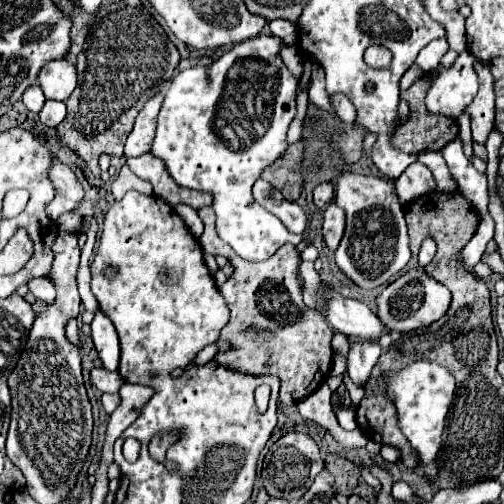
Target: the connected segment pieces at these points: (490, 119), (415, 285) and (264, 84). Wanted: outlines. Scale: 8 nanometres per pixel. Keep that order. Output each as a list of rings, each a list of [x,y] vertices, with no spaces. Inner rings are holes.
[[[480,60],[474,62],[474,70],[480,80],[480,90],[478,90],[476,98],[472,100],[472,104],[464,112],[470,116],[474,142],[484,144],[490,130],[494,128],[494,90],[492,90],[494,78],[492,78],[488,66],[482,64]]]
[[[412,268],[400,278],[396,278],[394,282],[390,282],[388,286],[380,288],[376,296],[376,306],[378,306],[378,318],[388,328],[398,330],[398,332],[410,332],[422,326],[430,326],[432,322],[440,320],[446,314],[450,300],[452,300],[450,290],[444,284],[436,282],[422,268]]]
[[[260,34],[232,46],[206,68],[176,74],[164,92],[152,146],[152,154],[164,160],[180,186],[214,194],[218,236],[250,262],[270,258],[286,242],[302,242],[302,236],[290,234],[252,198],[252,184],[262,168],[286,150],[286,130],[296,116],[298,80],[282,64],[282,46],[282,38]]]

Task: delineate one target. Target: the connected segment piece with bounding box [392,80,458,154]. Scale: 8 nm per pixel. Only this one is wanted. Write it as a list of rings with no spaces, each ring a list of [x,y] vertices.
[[[416,80],[408,90],[400,94],[410,106],[410,118],[396,128],[392,134],[392,146],[406,154],[420,154],[428,150],[442,150],[448,142],[458,136],[458,124],[454,118],[432,116],[424,106],[426,80]]]

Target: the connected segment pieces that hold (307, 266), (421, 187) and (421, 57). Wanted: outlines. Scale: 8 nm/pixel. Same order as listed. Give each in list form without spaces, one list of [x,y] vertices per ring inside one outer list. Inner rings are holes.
[[[302,261],[299,273],[303,280],[303,300],[308,308],[314,308],[317,303],[318,292],[320,290],[320,274],[314,268],[313,262]]]
[[[420,162],[410,164],[410,168],[406,168],[402,176],[396,180],[396,192],[402,204],[410,204],[418,200],[426,192],[432,192],[434,186],[436,184],[434,184],[432,172]]]
[[[442,38],[442,40],[434,40],[432,44],[428,44],[428,46],[418,54],[416,64],[418,64],[424,72],[430,72],[432,68],[436,68],[436,66],[440,64],[440,58],[444,56],[446,50],[448,50],[448,42],[446,42],[446,38]]]

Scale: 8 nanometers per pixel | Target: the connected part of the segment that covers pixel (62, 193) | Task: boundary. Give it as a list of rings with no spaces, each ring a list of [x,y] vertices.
[[[56,162],[54,168],[50,168],[50,180],[56,188],[56,196],[48,212],[52,220],[58,220],[58,216],[72,212],[78,206],[78,202],[84,198],[84,190],[76,174],[62,162]]]

